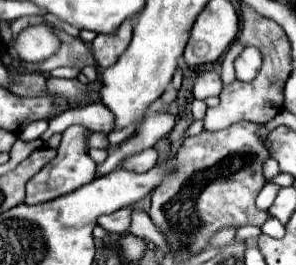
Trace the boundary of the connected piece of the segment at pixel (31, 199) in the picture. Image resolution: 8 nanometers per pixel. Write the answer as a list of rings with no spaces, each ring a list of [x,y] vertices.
[[[69,127],[63,133],[63,139],[57,147],[57,155],[53,161],[49,161],[31,181],[27,181],[27,197],[25,203],[27,205],[37,205],[37,203],[45,203],[47,199],[57,199],[61,195],[67,195],[87,183],[91,183],[97,177],[97,165],[95,161],[87,155],[85,149],[85,137],[89,135],[89,129],[85,127]]]

